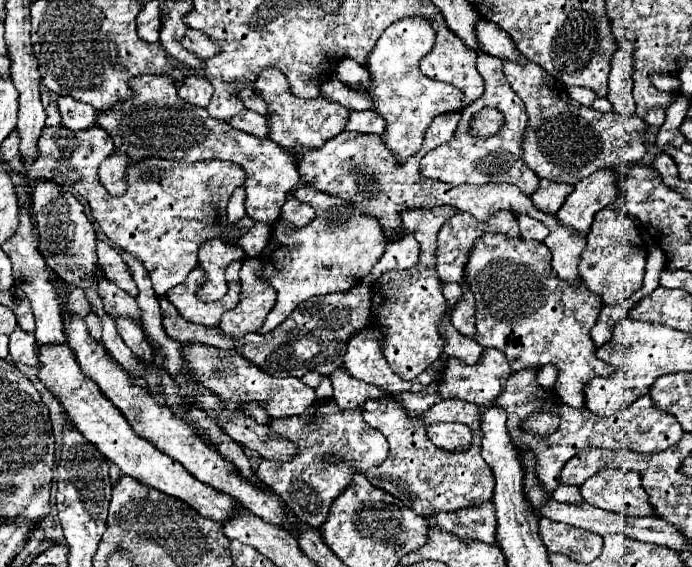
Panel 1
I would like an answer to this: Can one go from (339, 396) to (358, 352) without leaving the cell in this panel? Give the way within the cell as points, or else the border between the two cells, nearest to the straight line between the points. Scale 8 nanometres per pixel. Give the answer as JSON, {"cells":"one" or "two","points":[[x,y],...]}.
{"cells":"two","points":[[343,367],[356,380],[377,386],[379,389],[390,394]]}

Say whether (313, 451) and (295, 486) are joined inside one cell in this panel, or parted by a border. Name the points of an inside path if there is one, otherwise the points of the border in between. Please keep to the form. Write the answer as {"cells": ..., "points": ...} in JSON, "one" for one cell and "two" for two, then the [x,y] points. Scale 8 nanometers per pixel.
{"cells":"one","points":[[298,469]]}

